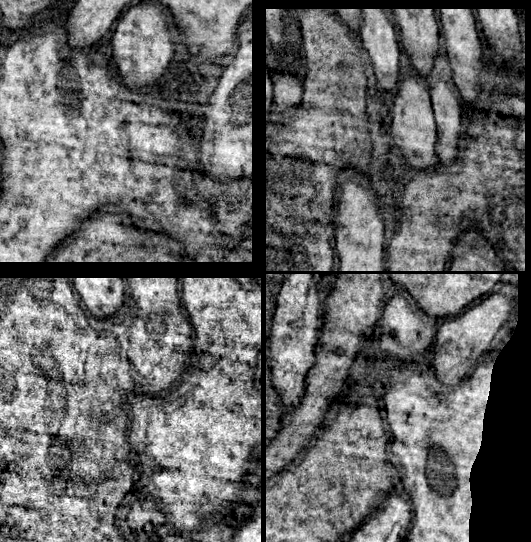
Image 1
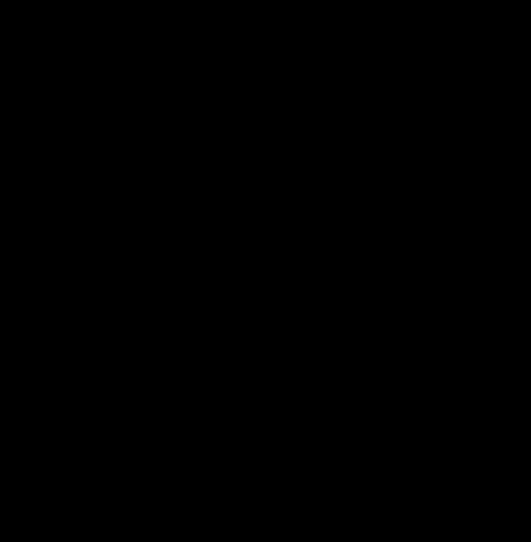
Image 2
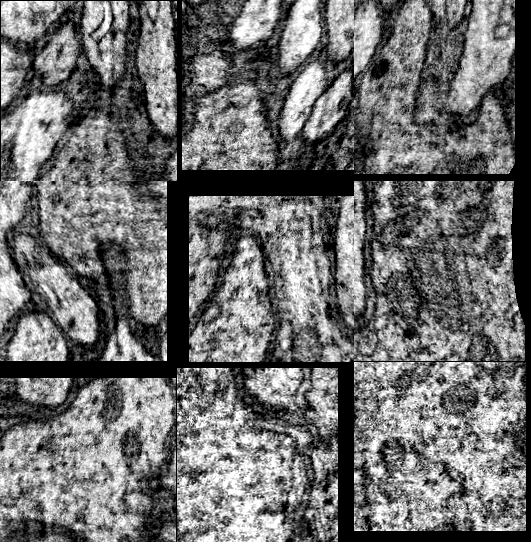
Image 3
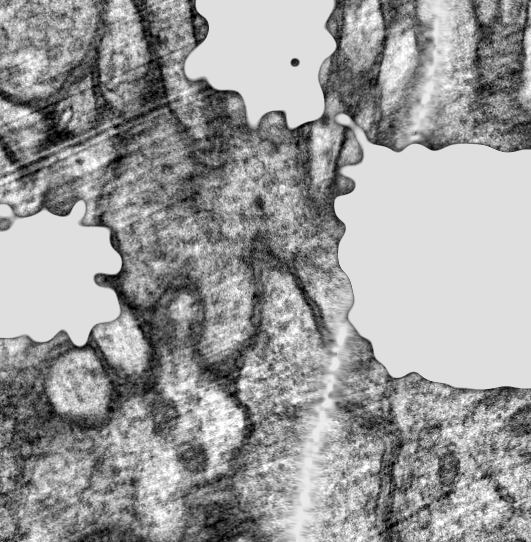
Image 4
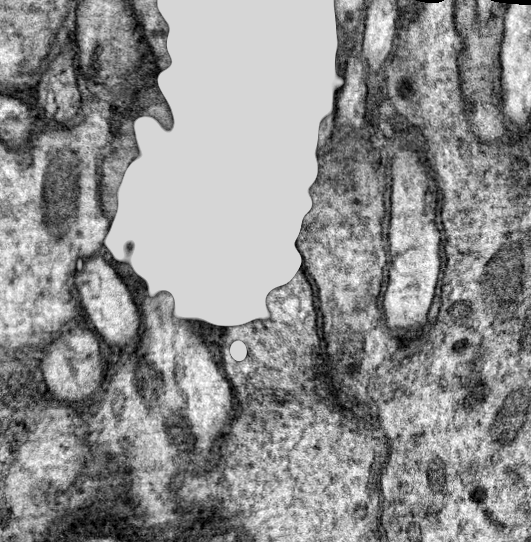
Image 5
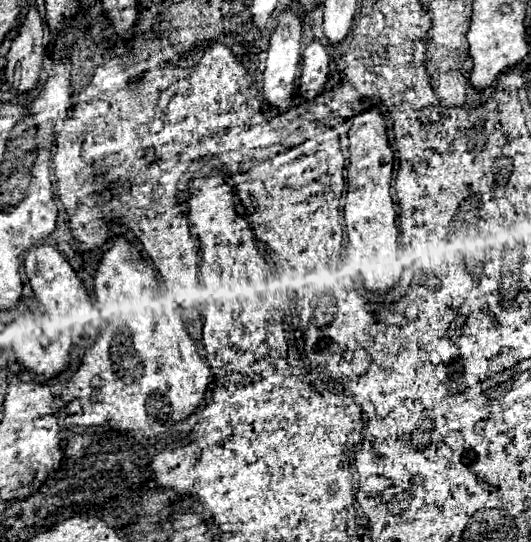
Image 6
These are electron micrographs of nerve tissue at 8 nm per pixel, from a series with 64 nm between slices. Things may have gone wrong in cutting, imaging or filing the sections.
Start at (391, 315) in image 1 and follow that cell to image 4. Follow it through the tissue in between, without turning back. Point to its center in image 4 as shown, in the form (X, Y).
(81, 99)

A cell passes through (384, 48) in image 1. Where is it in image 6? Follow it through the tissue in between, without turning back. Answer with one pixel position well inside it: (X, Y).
(341, 3)

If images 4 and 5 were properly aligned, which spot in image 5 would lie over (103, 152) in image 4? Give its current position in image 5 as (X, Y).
(96, 144)

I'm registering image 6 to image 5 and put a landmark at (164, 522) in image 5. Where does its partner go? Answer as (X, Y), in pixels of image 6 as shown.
(147, 500)

